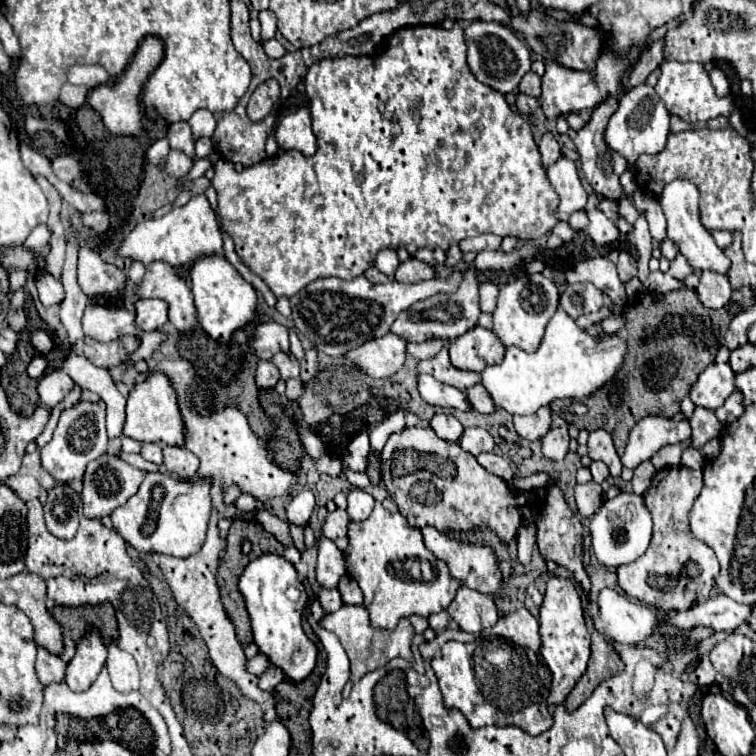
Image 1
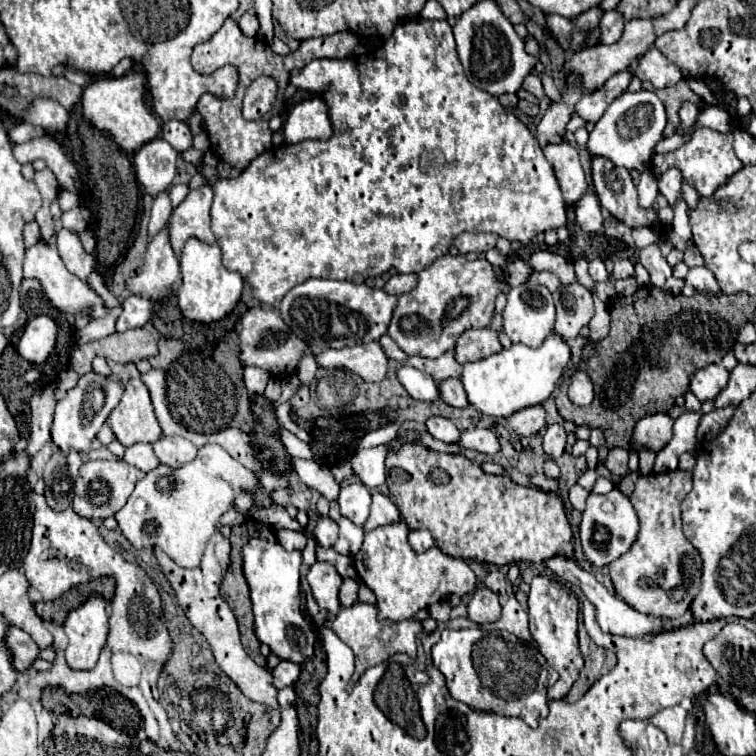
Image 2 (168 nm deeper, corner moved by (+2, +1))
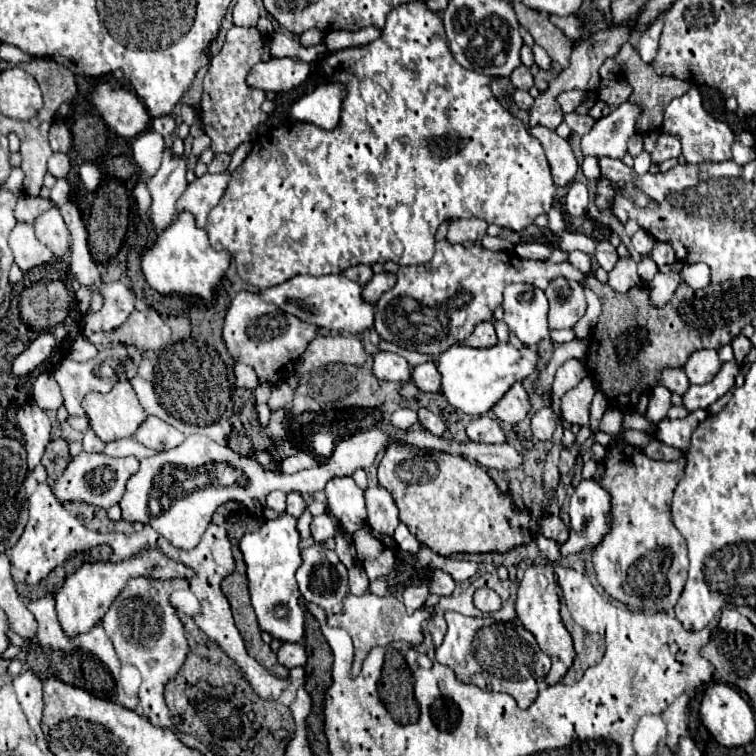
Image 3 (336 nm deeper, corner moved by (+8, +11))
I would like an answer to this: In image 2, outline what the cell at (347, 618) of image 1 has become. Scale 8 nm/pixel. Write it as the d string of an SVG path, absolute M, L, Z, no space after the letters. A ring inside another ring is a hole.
M356 602L350 608L342 608L334 620L328 620L326 626L338 634L342 642L346 642L356 656L356 672L352 676L352 684L364 674L366 668L386 662L396 652L406 652L410 658L416 658L416 636L422 632L422 624L416 620L378 620L378 608L372 604Z

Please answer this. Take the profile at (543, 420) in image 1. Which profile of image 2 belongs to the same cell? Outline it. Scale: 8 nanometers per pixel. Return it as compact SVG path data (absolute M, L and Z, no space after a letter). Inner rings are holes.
M528 406L528 408L518 410L516 414L508 416L506 420L508 420L508 424L514 428L516 434L528 438L528 436L540 432L540 430L546 426L544 416L546 416L546 412L544 412L542 406Z

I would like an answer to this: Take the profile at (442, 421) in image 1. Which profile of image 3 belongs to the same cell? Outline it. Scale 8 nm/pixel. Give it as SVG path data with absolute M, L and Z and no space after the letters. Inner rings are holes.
M420 408L420 410L418 410L418 420L420 420L420 424L422 424L428 432L432 432L432 434L436 434L436 436L442 436L442 434L446 432L446 424L442 422L442 418L436 416L434 412L430 412L428 408Z

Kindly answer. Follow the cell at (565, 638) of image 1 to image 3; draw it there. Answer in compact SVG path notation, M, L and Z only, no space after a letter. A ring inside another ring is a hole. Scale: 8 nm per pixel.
M528 566L524 572L524 578L520 580L518 586L518 598L516 598L516 612L520 622L528 632L534 634L538 646L552 658L552 668L546 676L546 684L558 684L562 676L568 672L572 660L574 660L574 646L572 646L572 636L562 624L560 618L560 588L554 576L552 566Z

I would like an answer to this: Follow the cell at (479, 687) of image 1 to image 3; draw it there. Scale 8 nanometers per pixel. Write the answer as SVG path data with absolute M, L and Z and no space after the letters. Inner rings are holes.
M446 612L444 618L448 632L436 648L436 660L450 666L460 682L474 684L482 690L506 692L520 708L528 708L536 700L538 684L550 670L550 658L518 620L498 622L494 618L468 618L458 612Z

